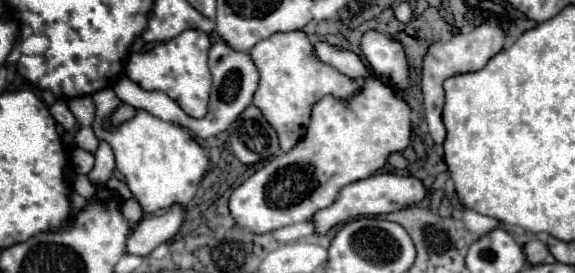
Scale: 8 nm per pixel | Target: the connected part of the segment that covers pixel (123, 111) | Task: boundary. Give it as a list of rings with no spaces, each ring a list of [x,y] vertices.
[[[122,103],[118,109],[116,109],[116,113],[112,115],[112,123],[122,123],[122,121],[126,121],[126,119],[130,119],[132,115],[136,113],[136,109],[134,107],[130,107],[130,105],[126,105],[126,103]]]

